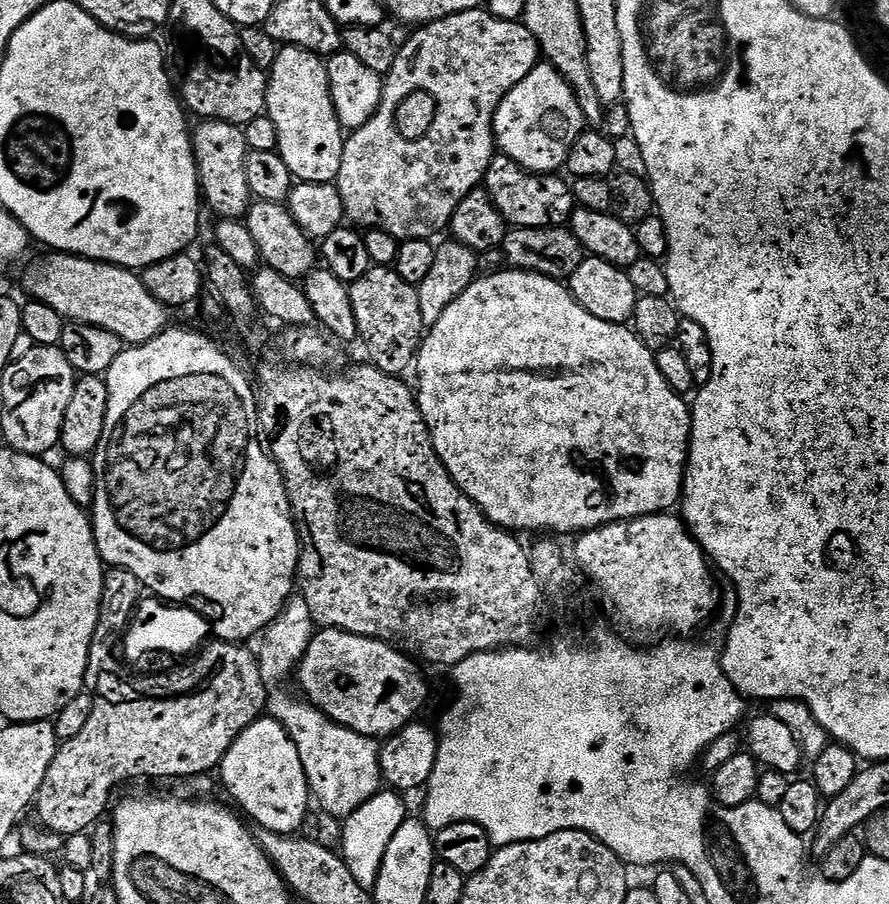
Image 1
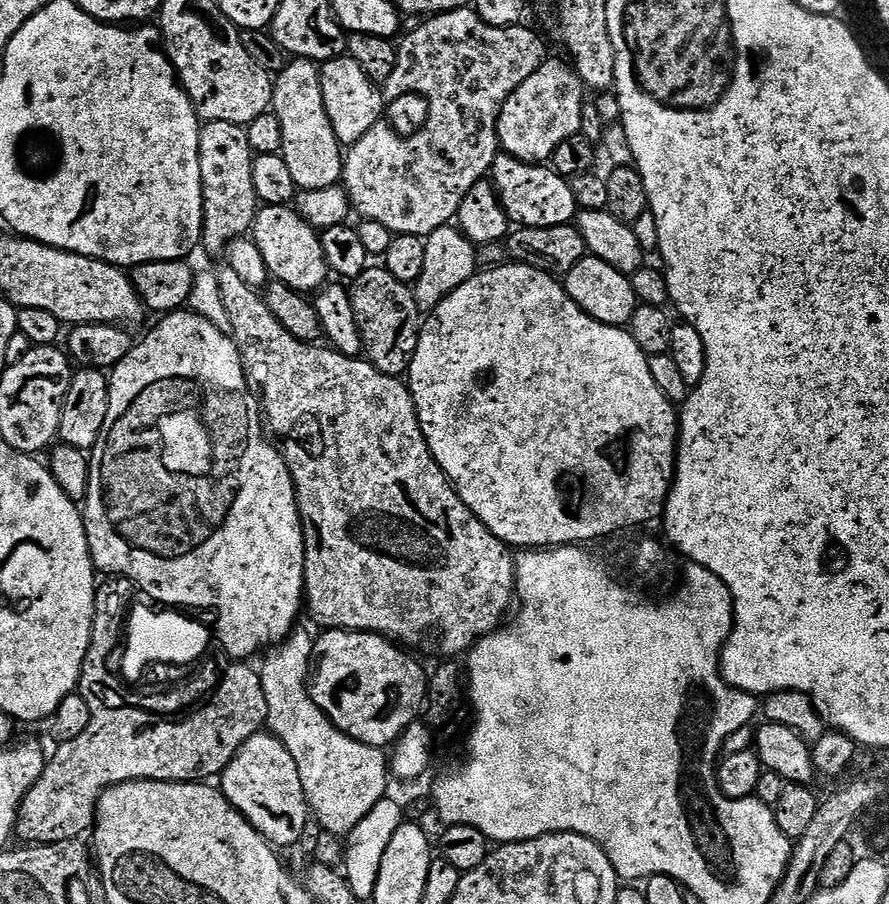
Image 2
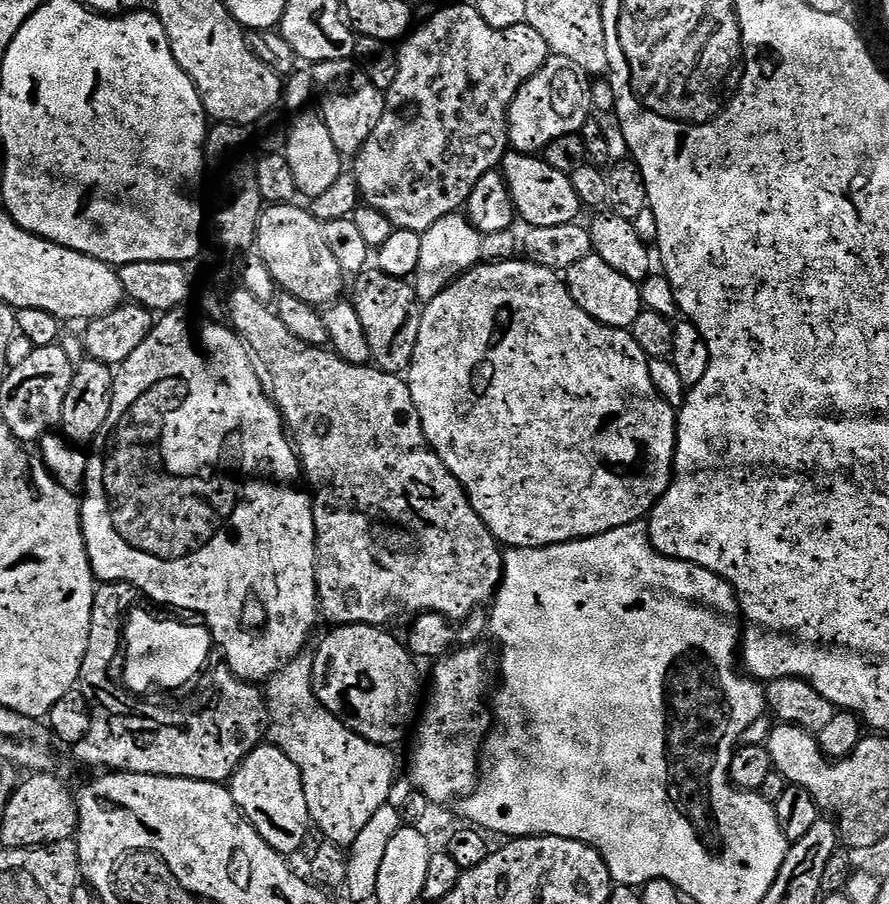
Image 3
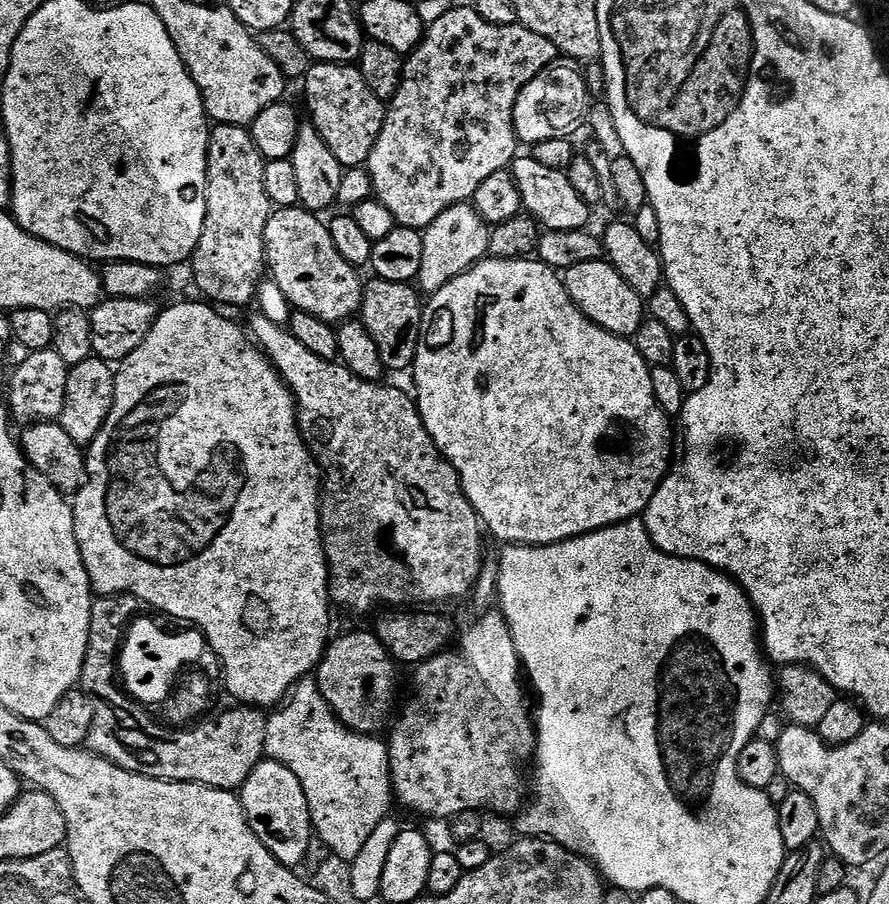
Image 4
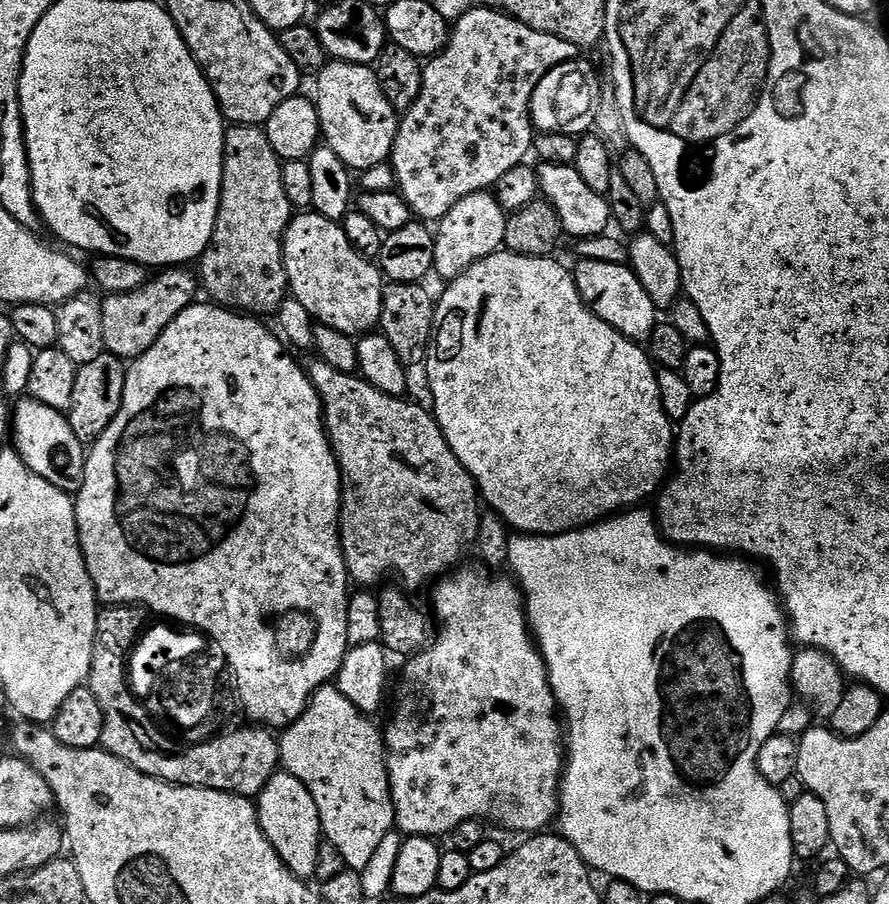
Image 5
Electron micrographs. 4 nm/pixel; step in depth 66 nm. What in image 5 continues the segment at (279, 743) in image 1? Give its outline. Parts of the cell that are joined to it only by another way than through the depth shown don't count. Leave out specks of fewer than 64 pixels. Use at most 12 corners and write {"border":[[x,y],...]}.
{"border":[[280,770],[258,800],[280,861],[311,881],[320,864],[318,806]]}

